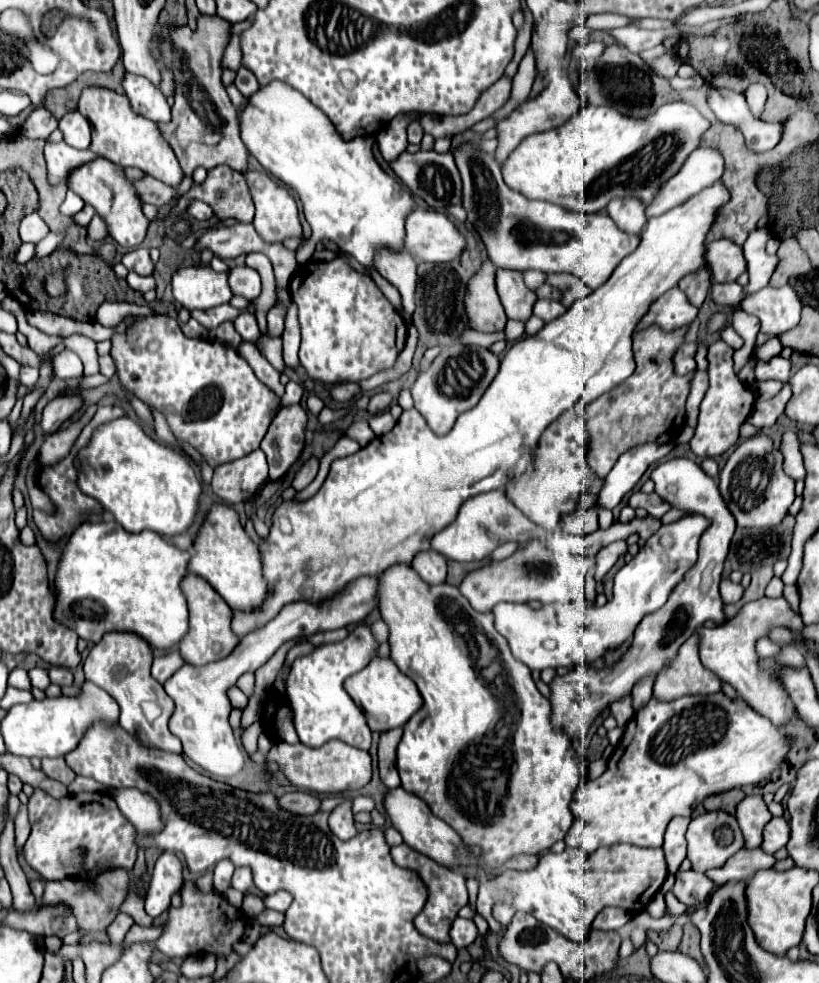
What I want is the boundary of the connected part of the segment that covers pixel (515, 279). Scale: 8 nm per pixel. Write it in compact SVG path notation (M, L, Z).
M497 269L495 283L507 317L527 321L531 317L537 295L523 283L523 273L511 269Z

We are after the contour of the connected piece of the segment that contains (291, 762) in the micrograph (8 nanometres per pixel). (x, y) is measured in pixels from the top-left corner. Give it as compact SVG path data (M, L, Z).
M329 741L319 749L311 749L303 743L275 743L265 755L265 763L277 765L287 781L301 791L309 793L341 793L361 789L371 781L371 755L367 751L345 745L343 741Z

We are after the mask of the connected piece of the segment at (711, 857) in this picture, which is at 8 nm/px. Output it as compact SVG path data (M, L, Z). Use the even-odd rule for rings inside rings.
M715 811L715 813L705 813L705 815L691 819L689 829L687 829L687 843L689 843L687 859L691 861L691 869L705 873L709 869L725 865L725 861L733 853L743 849L743 835L741 835L739 825L733 815L727 815L723 811Z

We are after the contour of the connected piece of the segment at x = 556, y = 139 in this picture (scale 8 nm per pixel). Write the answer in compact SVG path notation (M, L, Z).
M687 103L661 105L651 117L645 117L643 121L623 117L623 113L613 107L587 105L561 127L525 137L525 141L519 143L519 149L515 149L501 165L501 171L505 183L525 197L559 203L577 213L597 213L605 209L615 197L639 197L639 201L649 205L665 181L669 181L683 167L687 157L701 145L707 129L709 121Z

